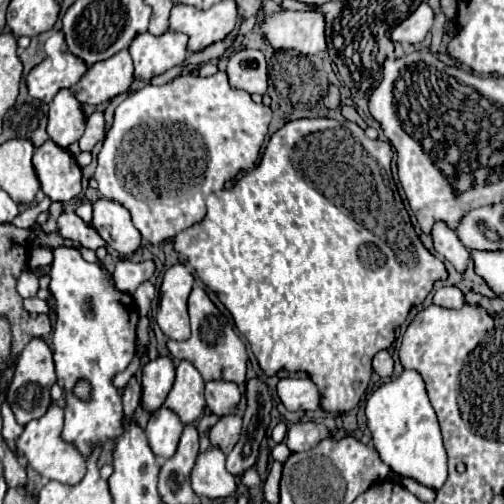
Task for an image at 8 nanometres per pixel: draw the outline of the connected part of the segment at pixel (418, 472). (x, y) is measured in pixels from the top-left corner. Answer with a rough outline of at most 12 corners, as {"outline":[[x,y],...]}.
{"outline":[[419,372],[367,400],[379,458],[441,490],[447,452]]}

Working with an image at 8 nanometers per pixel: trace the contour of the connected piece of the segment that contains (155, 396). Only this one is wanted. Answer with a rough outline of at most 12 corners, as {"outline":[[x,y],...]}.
{"outline":[[157,356],[141,368],[143,408],[163,406],[175,380],[169,356]]}

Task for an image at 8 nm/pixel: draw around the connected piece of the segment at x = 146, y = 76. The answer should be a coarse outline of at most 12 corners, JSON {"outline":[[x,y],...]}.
{"outline":[[139,34],[129,46],[147,82],[187,58],[187,34]]}

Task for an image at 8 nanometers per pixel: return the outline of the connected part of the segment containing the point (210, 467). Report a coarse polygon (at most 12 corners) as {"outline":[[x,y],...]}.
{"outline":[[219,448],[199,454],[193,492],[209,500],[237,494]]}

